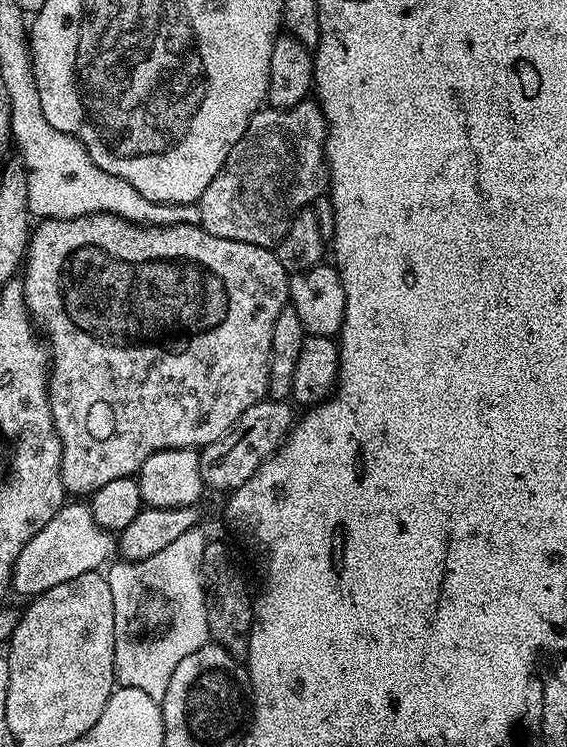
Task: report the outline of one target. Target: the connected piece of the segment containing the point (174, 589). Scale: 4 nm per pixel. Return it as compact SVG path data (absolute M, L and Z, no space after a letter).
M197 526L186 530L159 554L145 560L113 563L106 572L114 598L116 684L142 690L157 702L164 699L170 674L174 674L178 662L210 640L204 580L200 576L202 554L210 540L202 529Z

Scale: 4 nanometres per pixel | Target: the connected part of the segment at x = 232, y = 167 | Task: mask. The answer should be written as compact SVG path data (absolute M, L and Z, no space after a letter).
M307 100L288 109L260 109L252 116L242 139L231 147L222 170L197 201L199 225L214 237L250 242L263 248L276 247L293 217L301 209L313 205L329 185L327 160L324 158L326 136L327 120L315 101Z

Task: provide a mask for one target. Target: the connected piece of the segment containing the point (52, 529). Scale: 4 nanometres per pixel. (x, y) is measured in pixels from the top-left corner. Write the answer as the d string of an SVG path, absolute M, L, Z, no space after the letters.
M65 503L58 514L22 546L22 554L18 554L12 571L10 588L13 593L35 598L54 586L62 586L62 582L70 582L70 578L78 578L78 574L103 569L113 559L113 533L94 522L94 514L87 503L76 503L80 504Z

